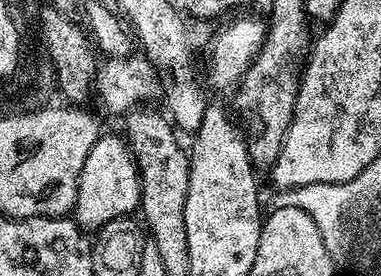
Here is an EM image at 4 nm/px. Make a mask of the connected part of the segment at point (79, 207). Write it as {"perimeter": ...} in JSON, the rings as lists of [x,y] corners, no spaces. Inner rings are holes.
{"perimeter":[[[101,134],[90,153],[86,153],[86,165],[82,165],[74,208],[74,218],[81,228],[99,229],[107,222],[131,216],[139,208],[140,171],[136,168],[131,147],[117,135]]]}

